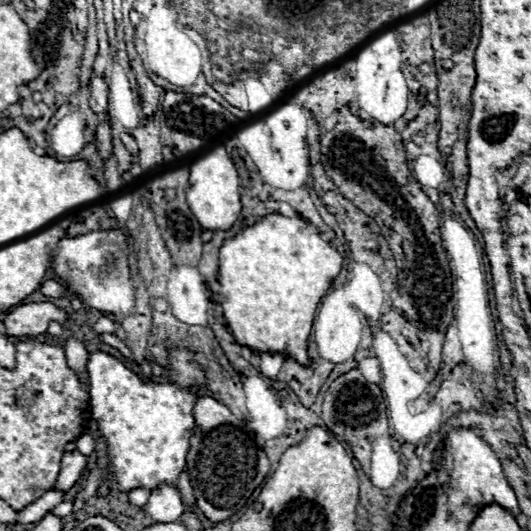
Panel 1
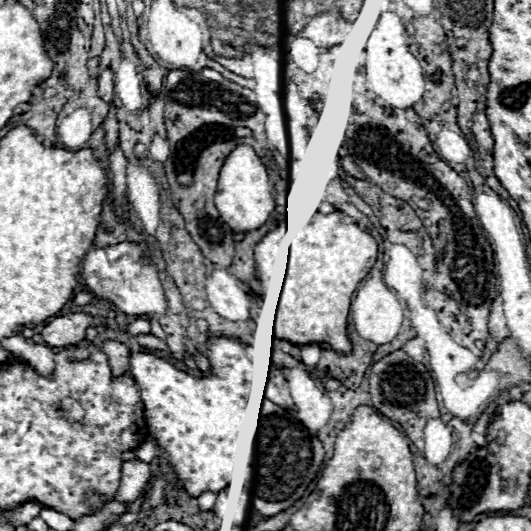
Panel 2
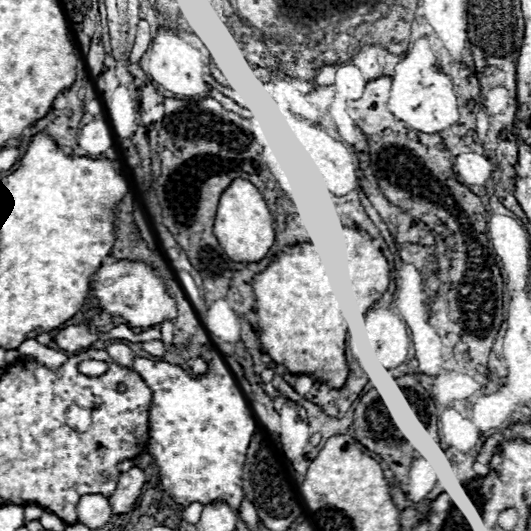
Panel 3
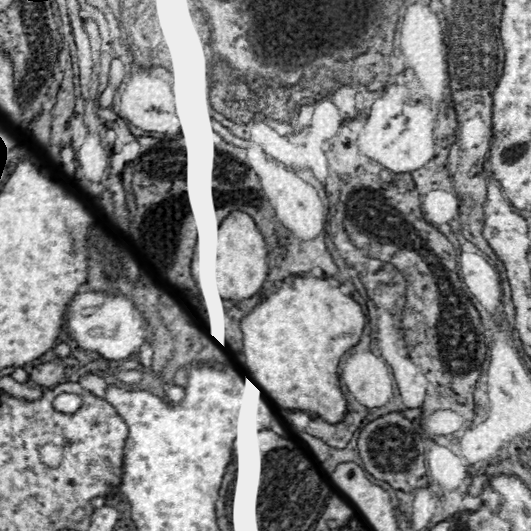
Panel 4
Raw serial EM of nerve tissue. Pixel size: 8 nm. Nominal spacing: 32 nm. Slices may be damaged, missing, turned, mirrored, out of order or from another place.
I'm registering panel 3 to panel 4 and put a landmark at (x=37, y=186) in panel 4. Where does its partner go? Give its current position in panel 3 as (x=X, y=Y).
(x=55, y=163)

